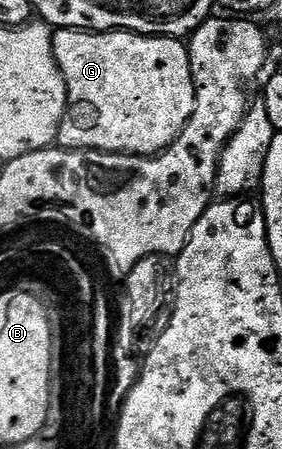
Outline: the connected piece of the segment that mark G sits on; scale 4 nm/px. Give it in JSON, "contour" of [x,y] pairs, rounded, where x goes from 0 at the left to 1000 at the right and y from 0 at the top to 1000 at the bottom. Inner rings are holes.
{"contour":[[[202,65],[188,78],[188,111],[209,140],[209,158],[223,158],[238,185],[238,234],[223,256],[223,274],[209,274],[199,321],[223,332],[298,332],[333,341],[461,341],[482,350],[539,350],[550,341],[578,341],[621,318],[628,303],[656,287],[663,265],[691,247],[699,198],[684,189],[684,169],[670,147],[670,111],[652,89],[621,82],[535,82],[511,73],[457,73],[447,65],[418,65],[379,73],[305,69],[298,65]]]}

